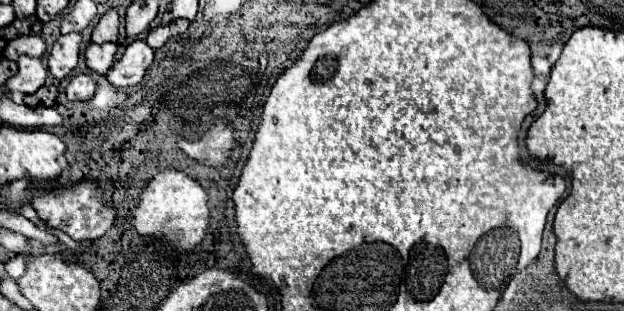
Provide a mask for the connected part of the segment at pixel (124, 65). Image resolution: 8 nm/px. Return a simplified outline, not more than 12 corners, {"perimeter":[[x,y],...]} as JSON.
{"perimeter":[[143,40],[125,48],[107,74],[115,88],[137,86],[153,62]]}

